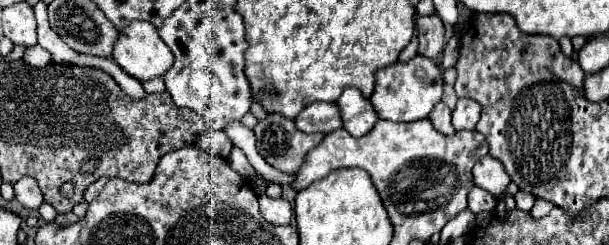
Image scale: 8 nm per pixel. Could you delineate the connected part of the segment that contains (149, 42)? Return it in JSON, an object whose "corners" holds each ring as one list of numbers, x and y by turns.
{"corners":[[132,21,118,31,118,39,112,47,112,59,138,81,164,75,172,67,172,51,158,39,156,27,144,21]]}

